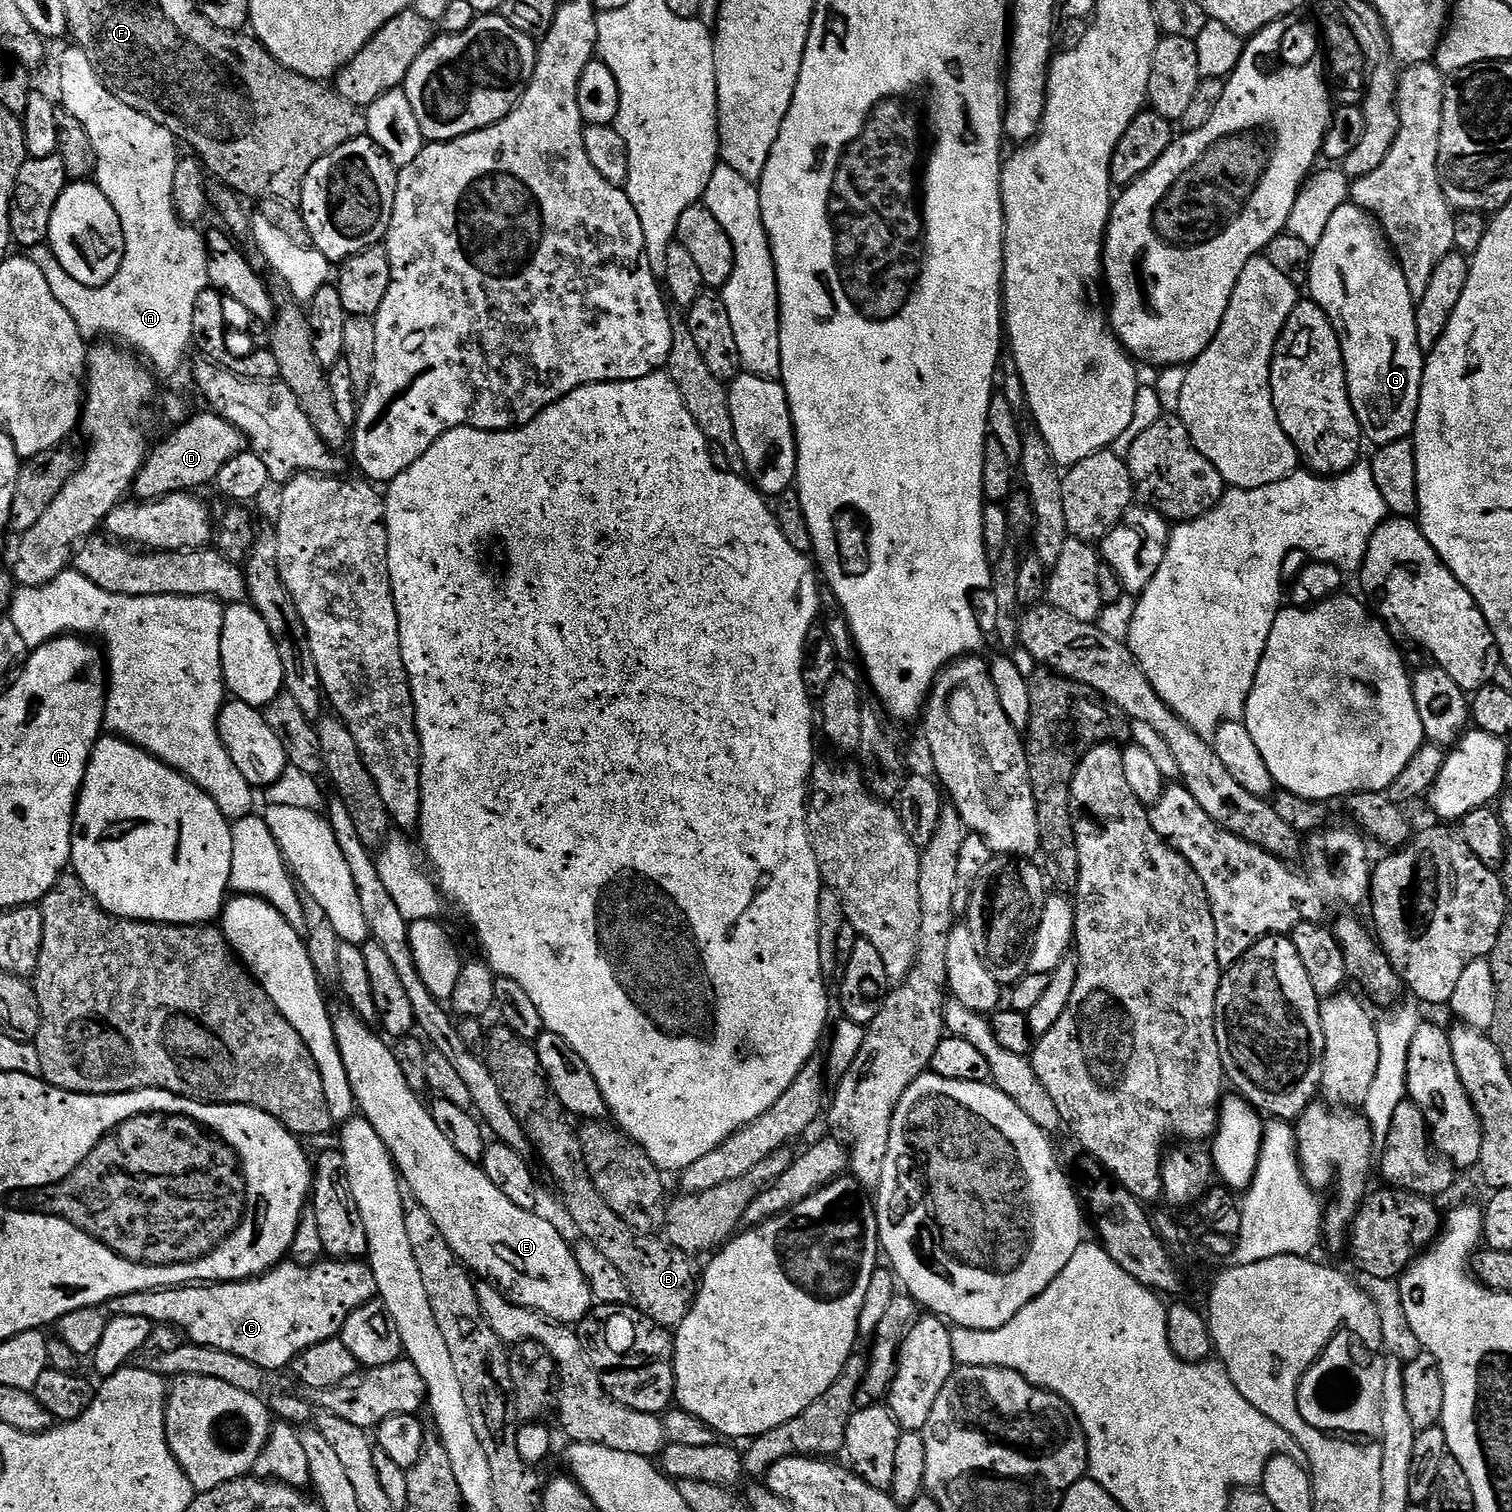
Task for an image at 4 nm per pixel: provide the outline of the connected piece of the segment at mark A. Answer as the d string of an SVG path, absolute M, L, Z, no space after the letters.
M69 46L60 56L60 100L63 111L78 118L78 122L86 126L90 142L94 142L96 155L94 176L98 181L98 187L116 208L118 218L124 221L124 257L122 266L118 266L118 274L114 274L110 282L97 288L87 288L82 286L82 282L74 282L74 278L65 276L51 247L41 246L31 249L30 259L34 266L38 266L38 270L42 270L54 298L58 298L62 306L66 306L70 318L74 318L74 326L78 326L84 337L111 338L139 353L161 377L172 376L179 370L180 363L183 362L184 355L192 344L194 305L198 302L198 294L202 294L210 287L208 245L205 237L202 232L200 236L199 227L180 221L172 201L178 141L166 126L154 122L146 114L114 98L114 94L106 90L103 79L94 70L90 58L86 58L83 50L75 46Z

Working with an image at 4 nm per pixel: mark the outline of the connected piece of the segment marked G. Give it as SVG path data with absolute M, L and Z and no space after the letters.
M1351 202L1334 210L1326 226L1326 234L1322 234L1322 242L1312 249L1306 288L1312 291L1309 292L1310 298L1323 310L1326 318L1330 318L1338 334L1350 402L1361 433L1367 439L1369 436L1376 446L1409 439L1416 429L1426 353L1418 346L1416 304L1410 294L1410 286L1406 286L1406 274L1402 274L1396 253L1369 212Z

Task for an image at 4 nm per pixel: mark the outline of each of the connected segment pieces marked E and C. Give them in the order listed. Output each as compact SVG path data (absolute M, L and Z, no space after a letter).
M347 1006L332 1012L332 1025L359 1115L378 1130L378 1138L386 1142L386 1150L390 1150L407 1191L430 1213L430 1218L434 1218L438 1230L442 1230L442 1238L450 1242L450 1250L454 1250L461 1264L481 1281L494 1285L512 1304L540 1312L559 1324L579 1324L592 1311L594 1301L582 1270L578 1270L573 1245L568 1245L563 1234L546 1217L539 1216L539 1211L514 1206L514 1202L510 1202L510 1198L506 1198L506 1194L502 1194L502 1190L486 1178L479 1163L462 1158L462 1154L454 1150L450 1138L446 1138L446 1134L442 1134L434 1123L431 1107L423 1104L421 1093L415 1092L410 1082L406 1082L393 1045L373 1025Z
M324 1258L308 1267L295 1262L281 1262L263 1272L261 1276L253 1276L251 1280L197 1282L178 1288L155 1288L152 1292L122 1294L109 1300L106 1308L112 1316L146 1318L151 1320L153 1325L176 1325L193 1344L238 1354L238 1358L246 1358L246 1362L254 1362L254 1366L264 1369L269 1374L275 1374L279 1368L284 1368L287 1364L289 1367L296 1357L310 1350L310 1346L337 1339L346 1318L350 1318L350 1314L354 1314L358 1306L368 1304L377 1299L377 1296L371 1264L363 1259Z

